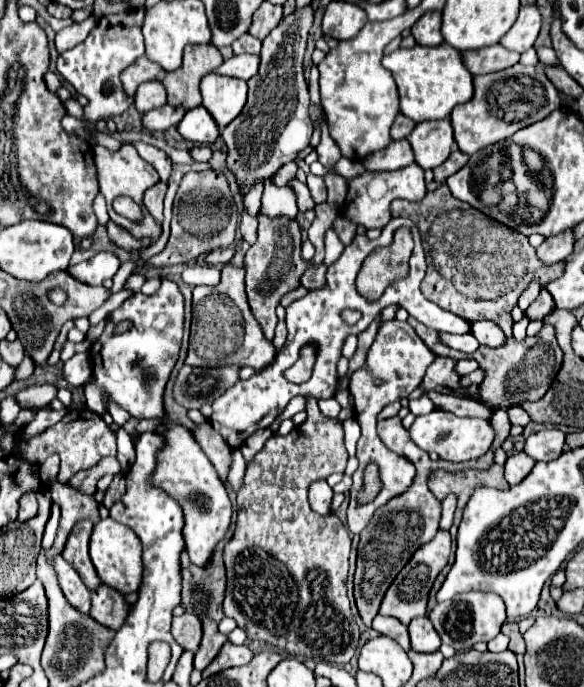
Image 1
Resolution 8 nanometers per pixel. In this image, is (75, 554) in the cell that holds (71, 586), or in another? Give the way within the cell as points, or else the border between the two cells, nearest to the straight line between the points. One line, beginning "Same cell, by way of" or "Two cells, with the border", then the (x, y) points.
Two cells, with the border (61, 555), (76, 570), (84, 584), (91, 591)

